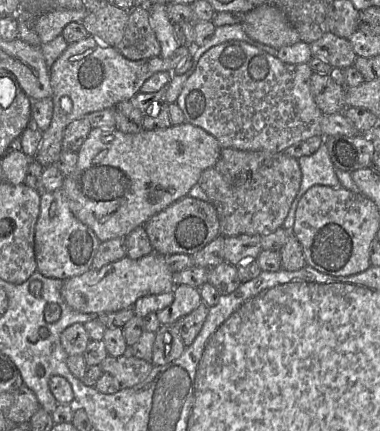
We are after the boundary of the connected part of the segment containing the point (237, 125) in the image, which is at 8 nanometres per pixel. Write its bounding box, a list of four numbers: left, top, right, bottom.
[176,40,324,152]

